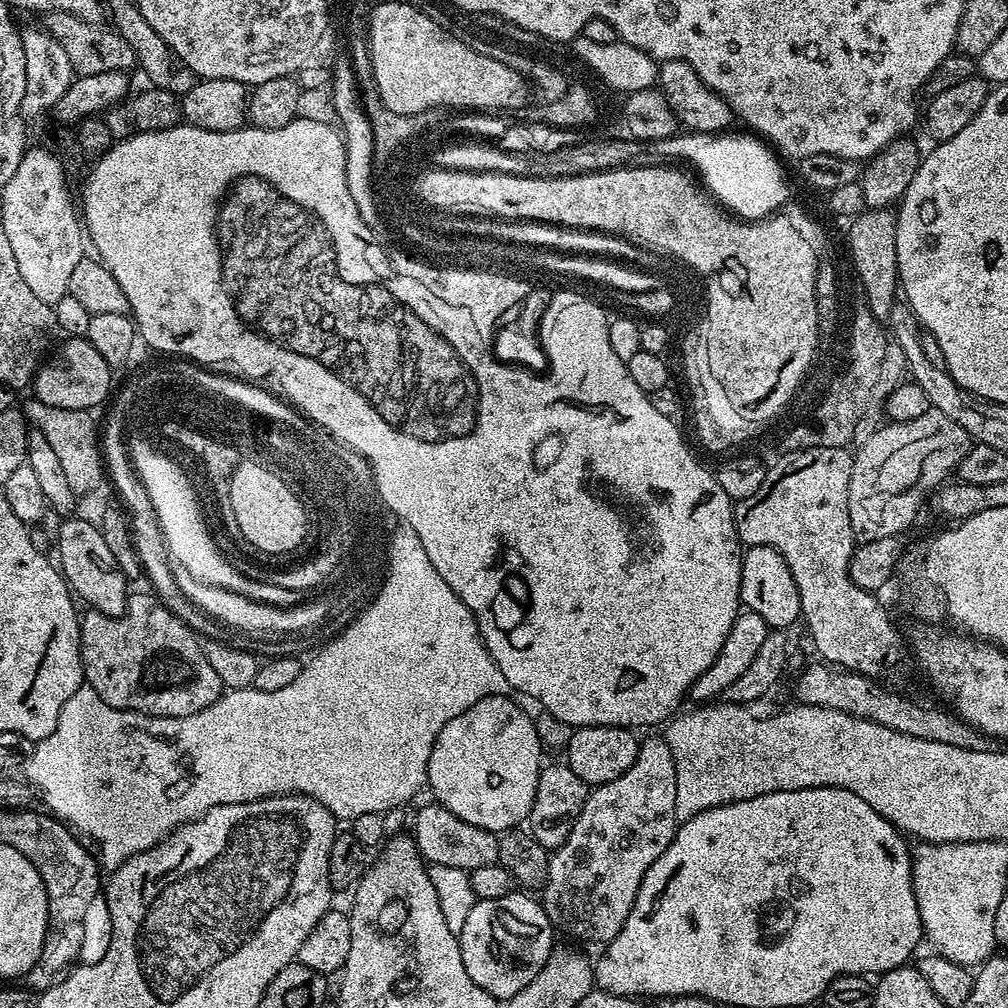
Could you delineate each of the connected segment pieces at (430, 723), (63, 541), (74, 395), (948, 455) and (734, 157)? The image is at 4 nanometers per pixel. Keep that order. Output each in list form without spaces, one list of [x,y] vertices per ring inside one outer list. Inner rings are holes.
[[[404,528],[404,532],[396,532],[396,544],[392,544],[392,572],[388,580],[388,588],[384,588],[383,595],[380,595],[380,599],[374,606],[361,611],[359,615],[360,617],[341,636],[334,637],[309,664],[305,663],[301,667],[298,678],[294,678],[290,686],[282,686],[282,690],[274,690],[271,694],[266,694],[254,687],[234,689],[230,694],[221,694],[208,707],[207,712],[190,714],[182,720],[146,718],[137,712],[124,712],[121,708],[112,709],[104,703],[104,699],[97,696],[93,688],[82,686],[74,690],[70,698],[66,698],[66,706],[62,706],[62,714],[58,714],[58,726],[54,726],[53,732],[33,747],[36,749],[29,754],[25,764],[23,761],[23,779],[35,789],[39,799],[40,796],[44,799],[45,806],[43,807],[53,817],[62,818],[63,823],[71,826],[77,833],[88,832],[89,838],[96,843],[95,851],[98,853],[99,863],[105,869],[108,867],[108,870],[115,870],[121,864],[125,864],[134,854],[154,847],[175,828],[197,820],[214,806],[254,802],[267,796],[299,794],[317,800],[340,822],[350,822],[358,818],[358,814],[374,814],[375,812],[388,814],[391,808],[406,803],[420,787],[422,789],[425,787],[430,750],[442,726],[446,726],[450,718],[458,718],[462,710],[470,710],[474,702],[482,702],[482,698],[487,696],[508,696],[513,689],[510,682],[506,682],[506,674],[502,674],[502,670],[498,670],[498,666],[492,661],[488,647],[484,645],[484,640],[480,637],[476,617],[461,602],[458,594],[450,590],[442,574],[434,570],[434,562],[430,562],[430,554],[426,554],[418,534],[408,532],[408,528]]]
[[[75,518],[65,519],[61,524],[64,525],[61,526],[60,533],[57,531],[54,536],[54,548],[57,553],[60,551],[58,567],[68,581],[69,589],[81,601],[84,599],[91,611],[107,616],[123,616],[130,595],[130,581],[107,549],[106,538],[101,529]]]
[[[70,338],[63,342],[58,352],[38,368],[32,383],[33,395],[44,405],[58,409],[95,409],[110,392],[112,366],[86,338]]]
[[[931,407],[928,412],[914,418],[913,421],[898,421],[896,423],[888,422],[885,428],[880,428],[877,432],[872,432],[860,444],[860,449],[855,449],[852,458],[852,469],[850,470],[850,490],[848,491],[848,509],[850,510],[850,526],[852,527],[853,537],[859,538],[861,541],[877,540],[878,538],[890,538],[891,536],[900,536],[911,526],[916,520],[916,511],[920,508],[920,503],[925,503],[926,497],[933,490],[941,487],[955,473],[956,467],[962,462],[962,458],[974,445],[971,436],[966,434],[966,430],[962,430],[962,426],[958,426],[958,422],[950,422],[950,418],[946,418],[946,414],[942,414],[937,408]]]
[[[677,134],[655,141],[654,148],[664,156],[689,160],[700,171],[703,187],[731,215],[753,222],[763,220],[779,211],[790,199],[781,157],[755,135],[728,135],[732,134]]]

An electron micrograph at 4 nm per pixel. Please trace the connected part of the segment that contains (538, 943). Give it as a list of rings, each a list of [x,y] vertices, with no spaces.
[[[513,894],[506,898],[479,900],[474,904],[465,926],[458,935],[466,974],[470,974],[470,978],[474,978],[474,982],[482,990],[486,990],[501,1002],[507,1002],[512,995],[518,994],[527,986],[546,965],[546,960],[550,958],[554,947],[552,935],[554,935],[553,926],[545,917],[544,905],[539,899],[530,900],[526,896]]]

